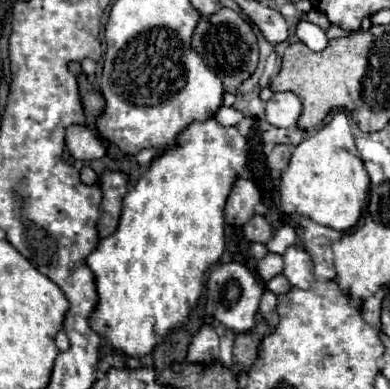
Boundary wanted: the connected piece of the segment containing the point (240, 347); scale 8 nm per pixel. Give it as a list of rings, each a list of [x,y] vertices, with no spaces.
[[[259,320],[255,324],[253,330],[249,332],[243,332],[243,334],[237,334],[235,338],[235,348],[233,348],[233,360],[235,364],[247,372],[253,364],[255,364],[255,358],[257,358],[257,346],[261,344],[263,336],[269,332],[269,326],[265,320]]]

